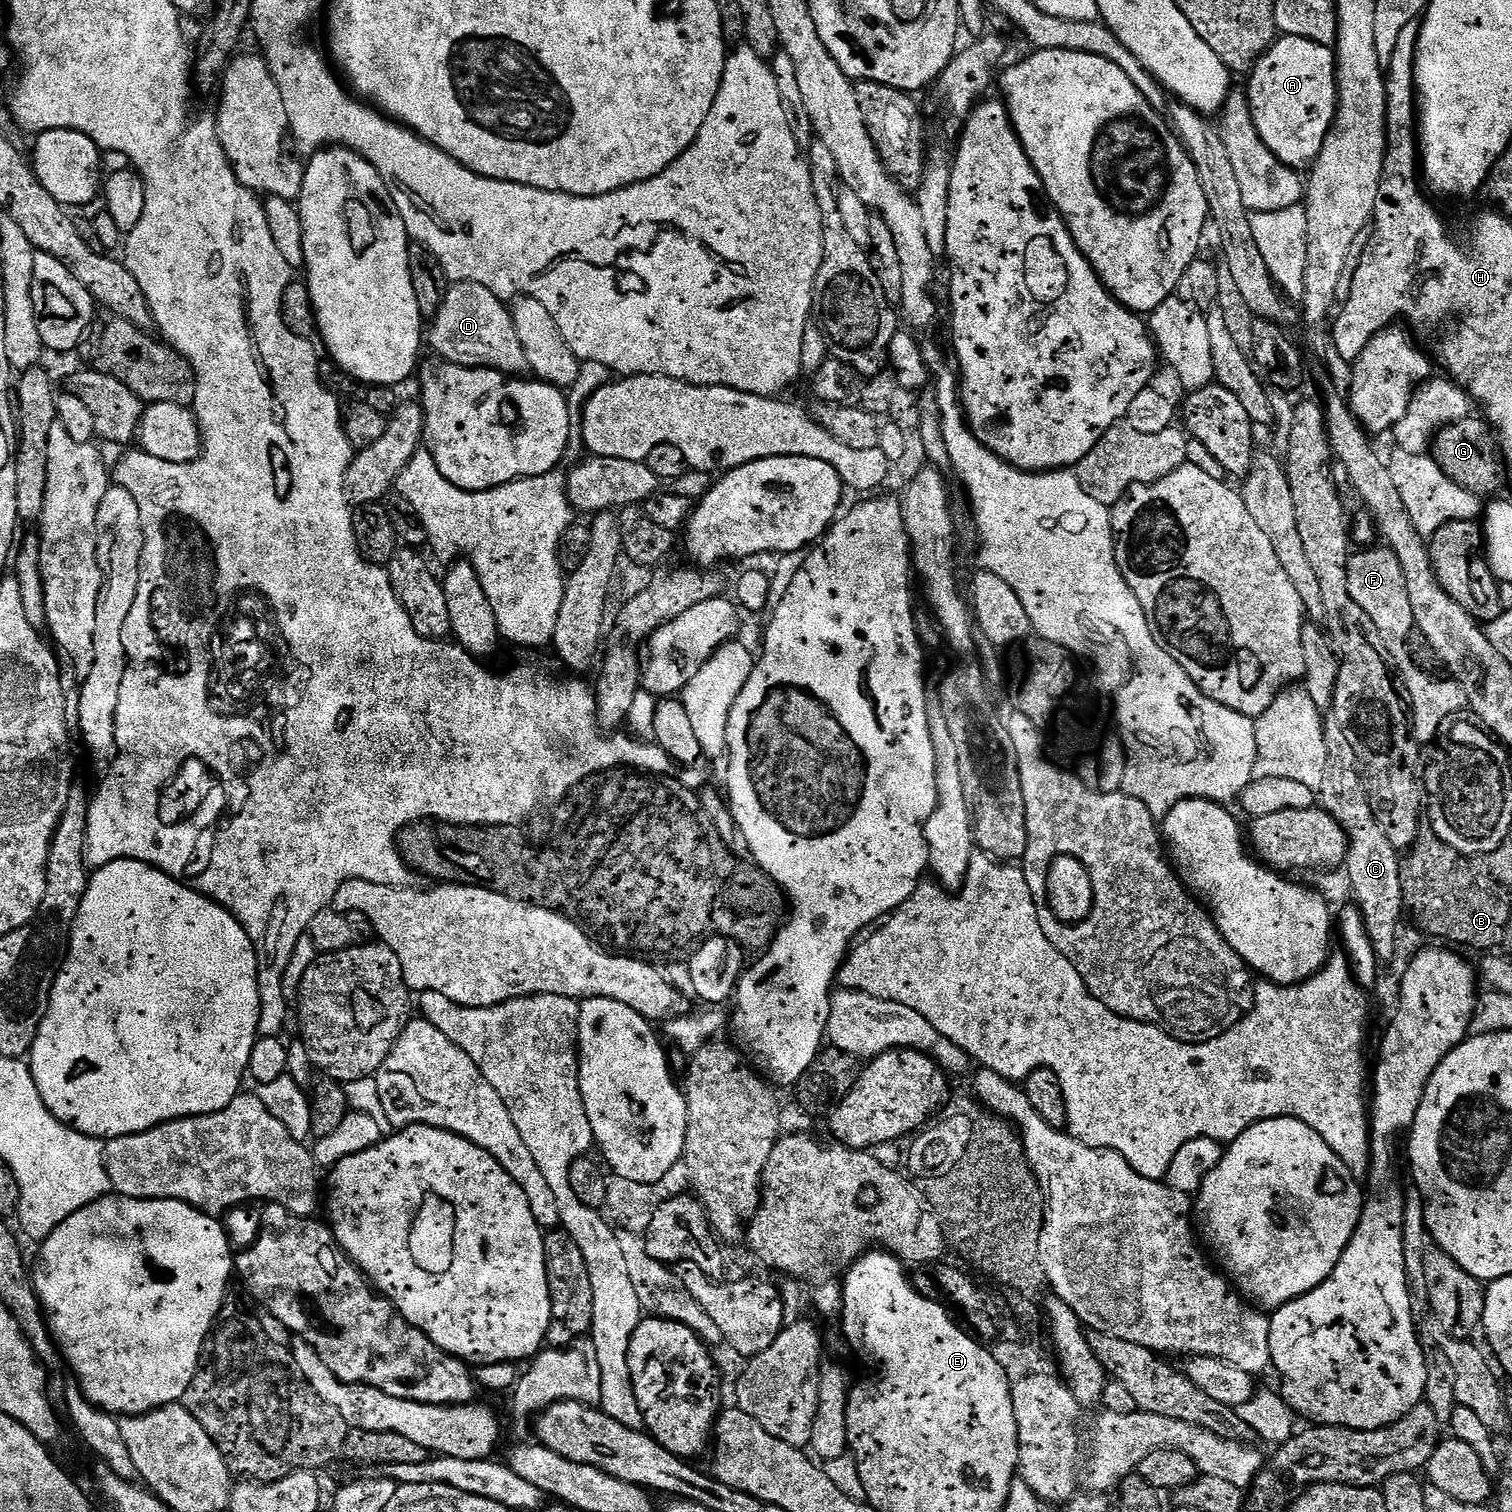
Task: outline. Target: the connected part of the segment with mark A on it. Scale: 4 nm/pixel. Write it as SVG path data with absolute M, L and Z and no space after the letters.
M1284 34L1255 64L1250 108L1257 131L1284 164L1297 170L1303 169L1303 164L1311 165L1324 153L1324 143L1336 123L1338 61L1335 51L1310 38Z

